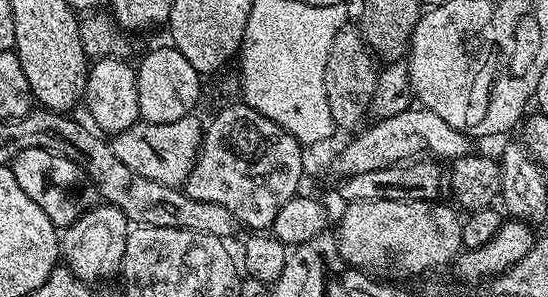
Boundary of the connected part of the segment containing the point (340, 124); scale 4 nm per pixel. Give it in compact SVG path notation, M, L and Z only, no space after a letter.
M346 26L335 34L335 42L331 42L331 54L327 54L327 70L325 71L325 85L327 86L327 106L331 106L331 118L338 129L356 129L361 119L366 119L369 111L369 100L376 90L376 80L379 71L378 61L373 52L365 44L361 31L357 26Z

